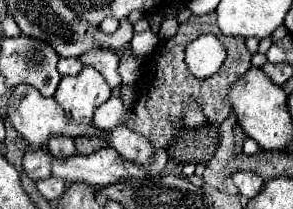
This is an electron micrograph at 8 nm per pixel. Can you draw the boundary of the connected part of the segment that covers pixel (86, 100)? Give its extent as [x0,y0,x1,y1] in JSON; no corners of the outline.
[53,67,111,125]

